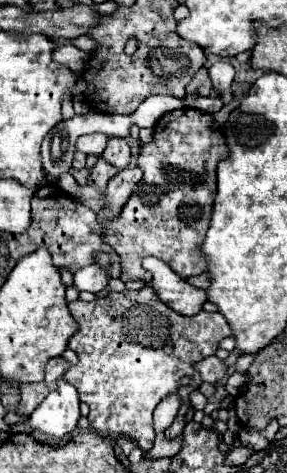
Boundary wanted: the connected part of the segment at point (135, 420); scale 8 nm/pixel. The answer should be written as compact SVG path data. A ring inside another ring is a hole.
M149 285L139 291L113 291L89 303L77 299L69 303L69 311L79 323L79 331L69 341L69 349L77 353L79 363L63 377L77 387L81 401L91 407L91 427L103 435L129 435L143 451L149 451L155 441L155 407L167 395L179 393L183 403L173 425L165 429L165 437L173 439L181 435L185 415L191 409L189 393L203 383L199 371L195 371L195 363L203 359L203 353L207 357L215 355L219 341L231 337L225 317L207 311L193 317L175 315ZM183 377L191 377L193 383L181 385Z

